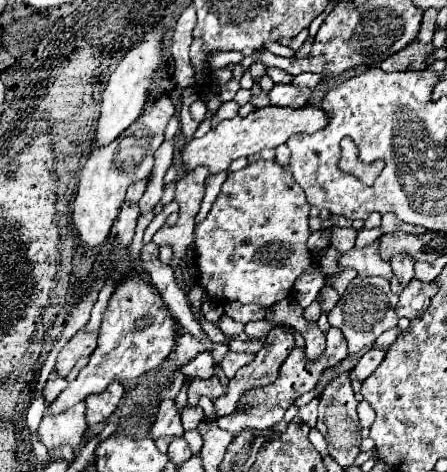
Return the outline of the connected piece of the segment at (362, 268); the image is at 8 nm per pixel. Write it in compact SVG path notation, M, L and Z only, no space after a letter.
M378 242L368 248L352 248L340 258L340 266L350 266L358 270L358 276L382 276L386 280L392 278L390 262L384 262L378 254Z

